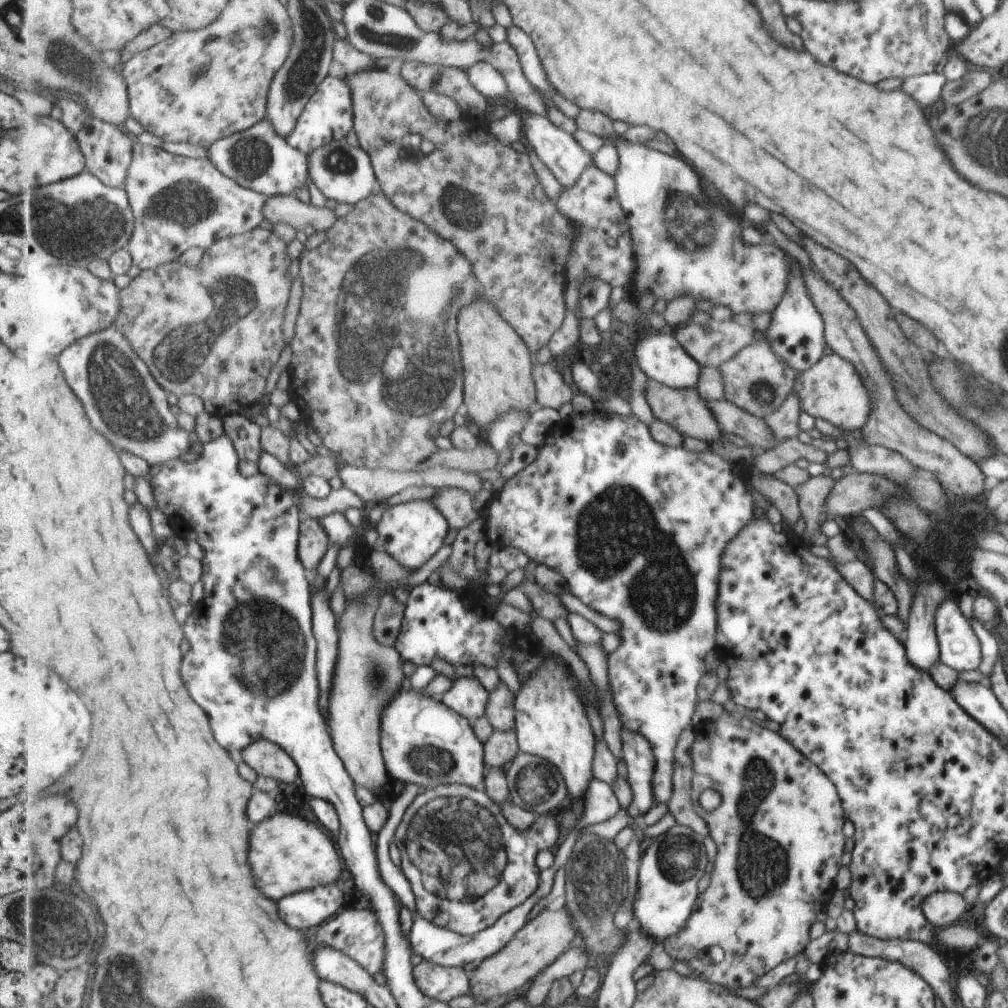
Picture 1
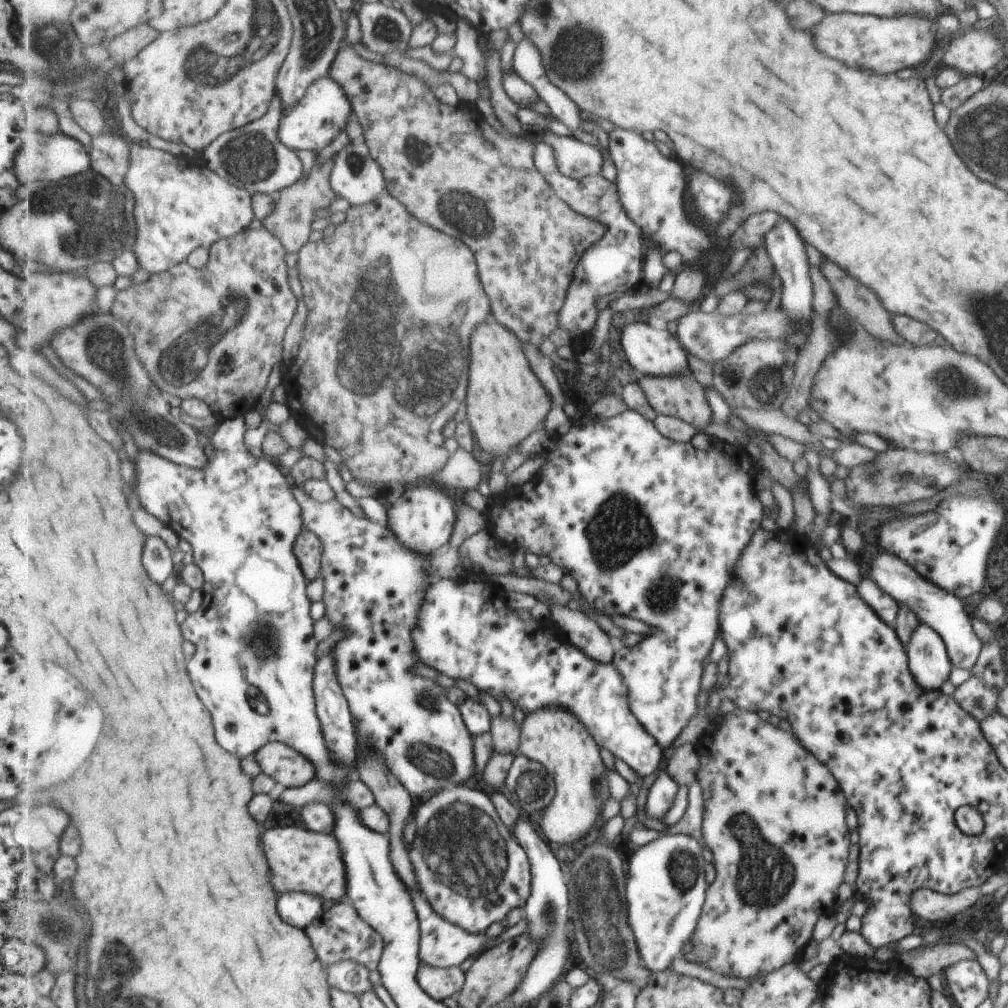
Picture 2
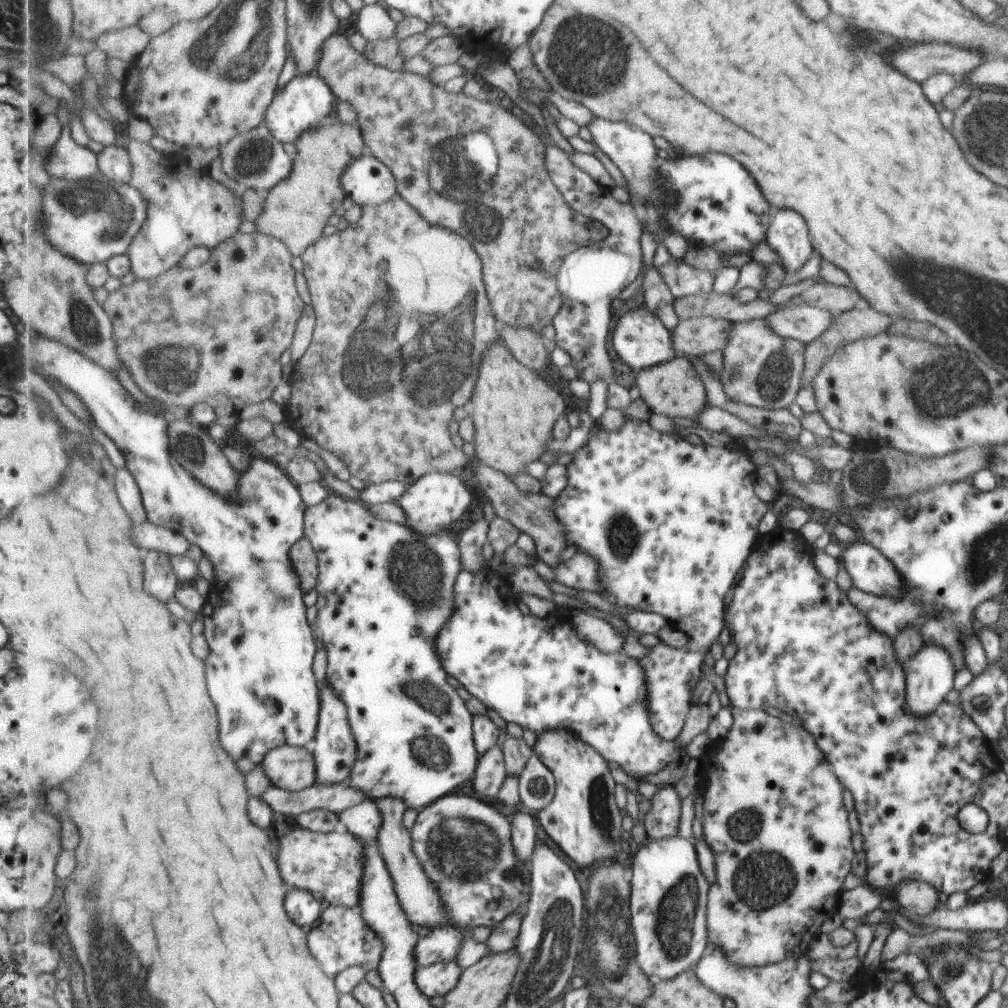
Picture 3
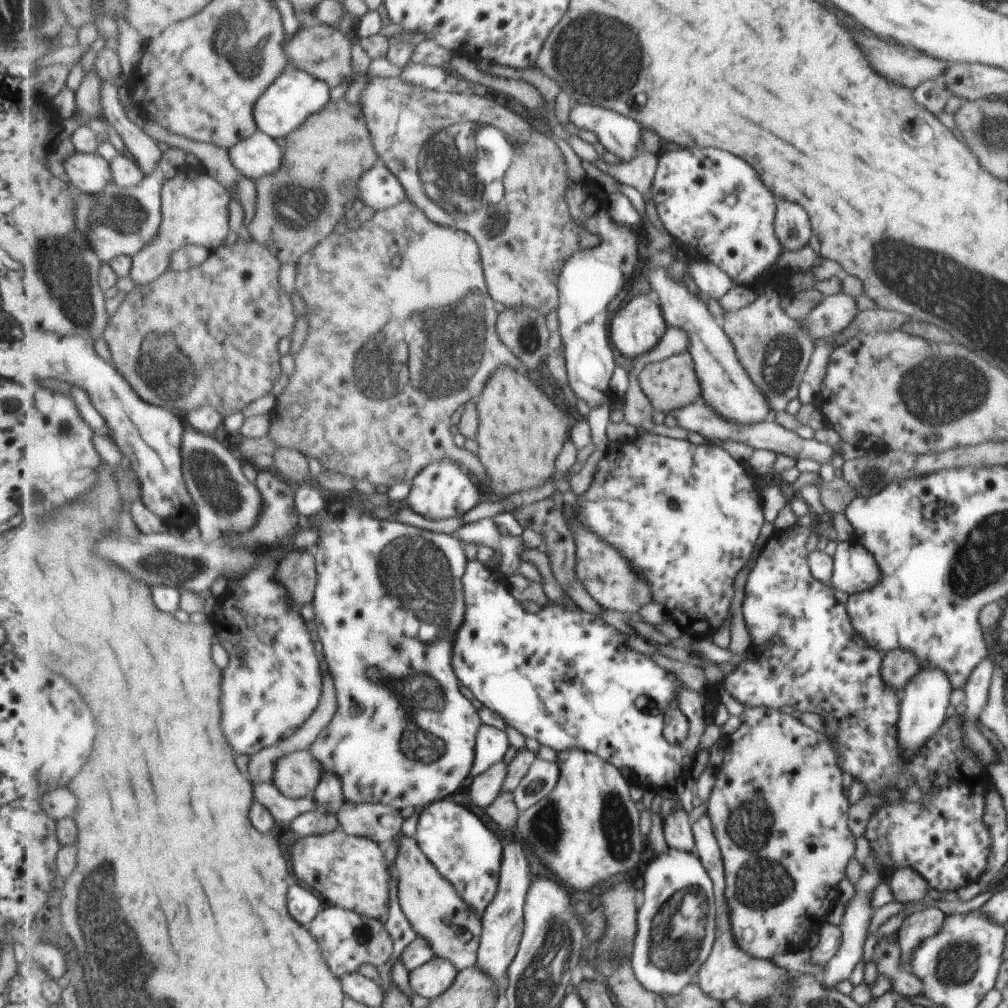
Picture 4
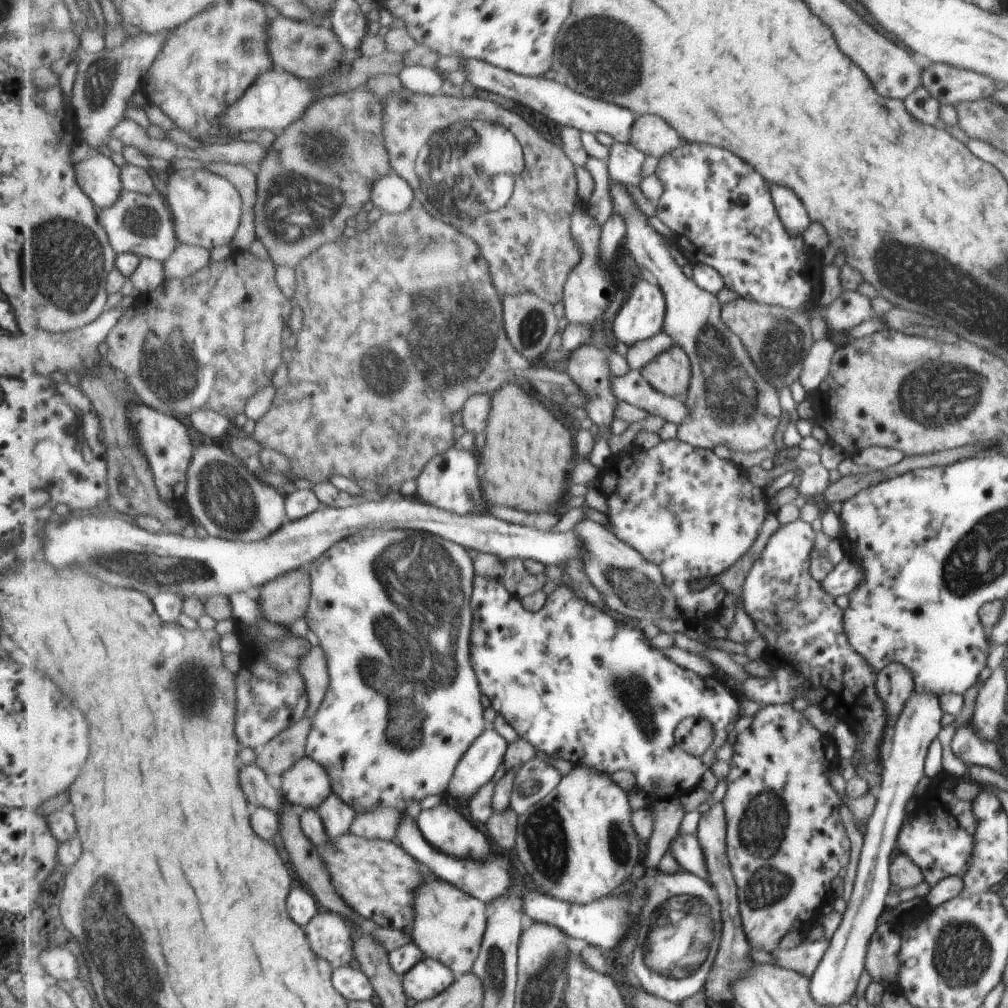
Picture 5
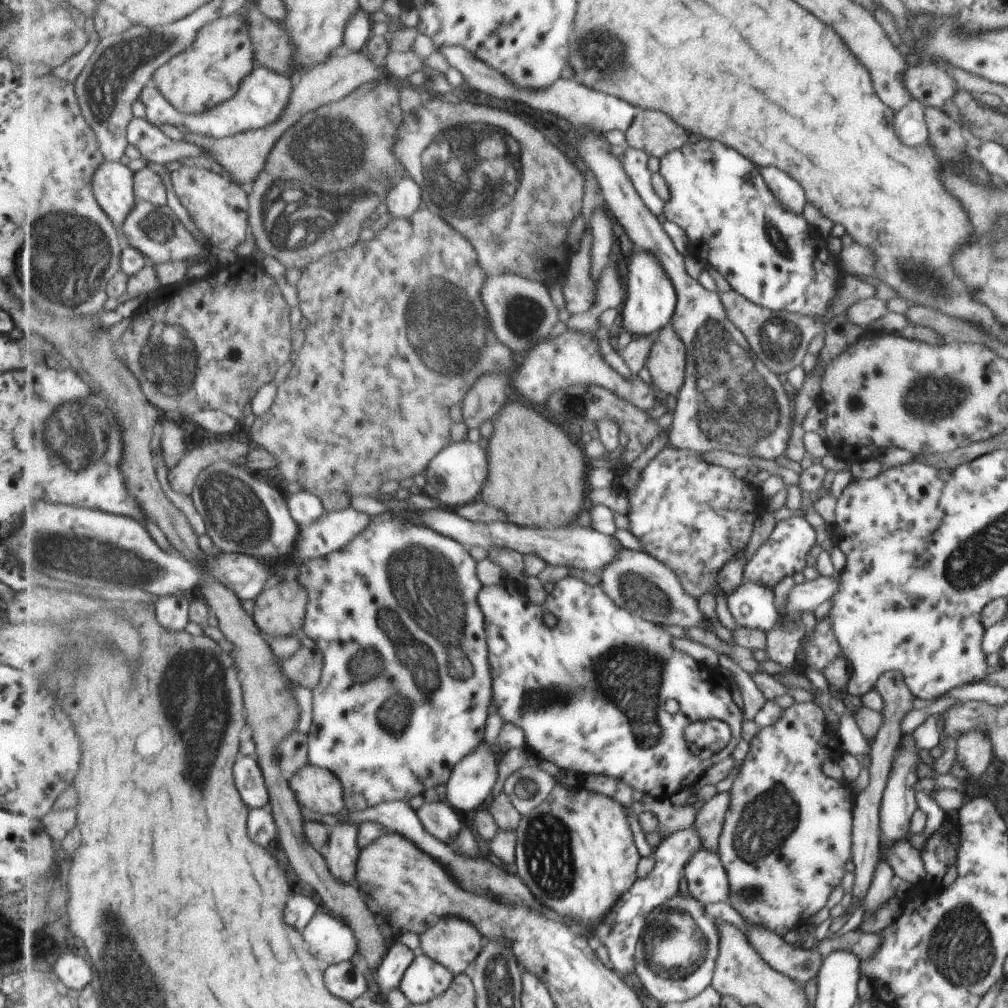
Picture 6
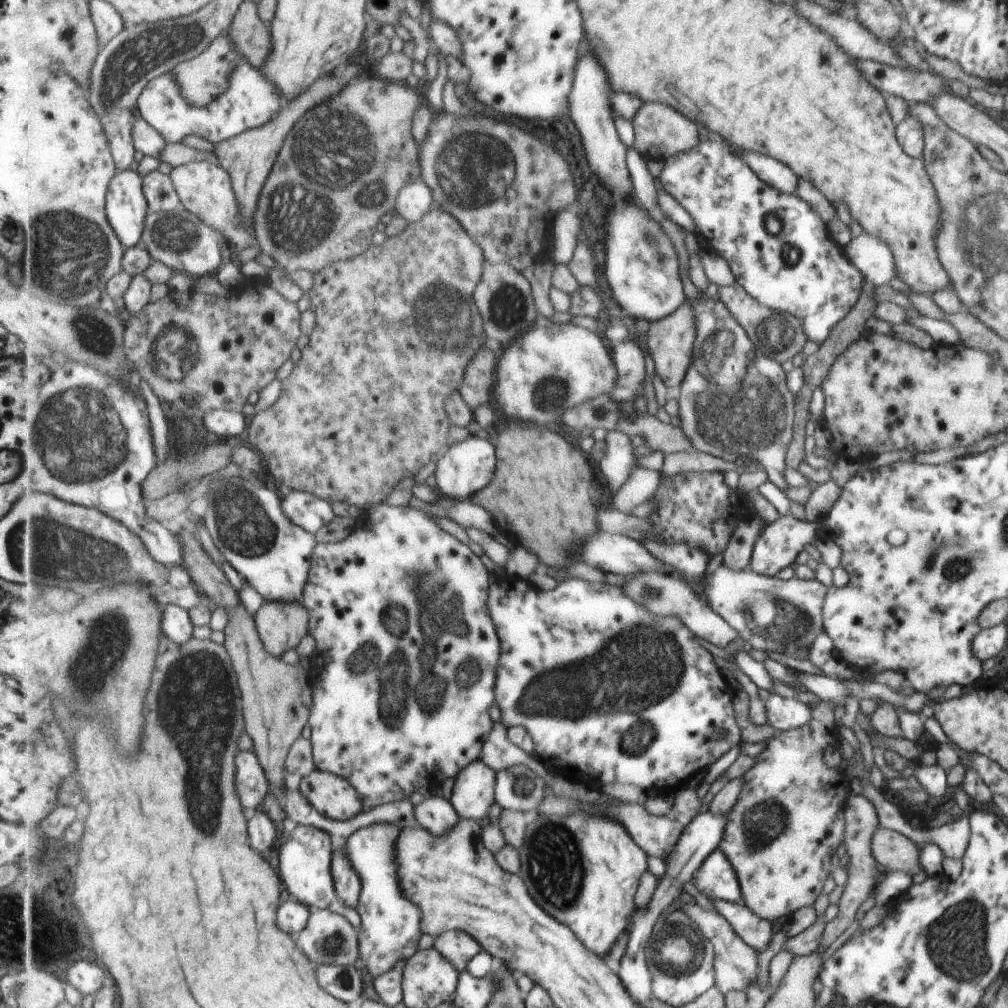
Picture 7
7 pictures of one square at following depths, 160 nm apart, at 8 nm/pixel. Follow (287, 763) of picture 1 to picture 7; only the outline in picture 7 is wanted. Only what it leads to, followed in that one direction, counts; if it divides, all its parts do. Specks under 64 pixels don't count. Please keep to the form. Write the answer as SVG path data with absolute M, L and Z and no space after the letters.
M316 769L302 777L299 792L306 795L321 814L338 821L363 812L364 804L358 790L348 779L329 771Z

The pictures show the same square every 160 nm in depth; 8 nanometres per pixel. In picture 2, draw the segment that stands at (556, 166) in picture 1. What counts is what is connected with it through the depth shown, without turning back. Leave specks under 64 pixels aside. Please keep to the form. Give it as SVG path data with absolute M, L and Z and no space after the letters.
M539 131L542 142L553 146L557 166L562 174L573 179L599 176L603 166L603 153L591 144L581 142L575 136L557 136L552 131Z

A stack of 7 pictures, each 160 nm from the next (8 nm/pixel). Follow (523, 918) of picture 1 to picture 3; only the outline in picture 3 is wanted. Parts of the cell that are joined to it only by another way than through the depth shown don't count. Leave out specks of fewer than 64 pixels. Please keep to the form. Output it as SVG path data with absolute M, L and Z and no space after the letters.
M453 925L418 926L417 932L420 936L415 949L418 967L455 961L466 941L464 932Z

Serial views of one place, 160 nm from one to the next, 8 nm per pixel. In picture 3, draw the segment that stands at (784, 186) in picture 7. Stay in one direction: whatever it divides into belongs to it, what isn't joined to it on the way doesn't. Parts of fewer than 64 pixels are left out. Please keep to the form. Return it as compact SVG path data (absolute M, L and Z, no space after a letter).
M778 209L764 238L784 272L797 272L811 256L810 236L803 218L791 210Z

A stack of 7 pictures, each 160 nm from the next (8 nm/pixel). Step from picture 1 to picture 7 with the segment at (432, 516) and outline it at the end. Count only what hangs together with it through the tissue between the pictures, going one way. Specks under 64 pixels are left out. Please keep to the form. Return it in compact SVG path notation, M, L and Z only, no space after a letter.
M470 436L464 441L452 444L449 450L436 463L435 481L436 489L442 498L451 500L469 499L475 492L489 486L495 478L495 466L497 466L495 446L485 440Z

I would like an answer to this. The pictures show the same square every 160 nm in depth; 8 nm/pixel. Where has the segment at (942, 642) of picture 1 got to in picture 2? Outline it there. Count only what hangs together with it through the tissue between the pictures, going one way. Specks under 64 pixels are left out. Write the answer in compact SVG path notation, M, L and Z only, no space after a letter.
M889 553L879 554L870 560L870 570L867 573L868 579L879 587L879 590L890 595L898 604L907 606L911 612L915 613L919 623L930 626L942 637L945 643L946 654L949 656L950 665L955 668L970 670L981 652L982 641L978 637L969 618L961 606L961 602L953 593L948 593L945 589L935 586L925 577L922 577L914 568L901 558Z

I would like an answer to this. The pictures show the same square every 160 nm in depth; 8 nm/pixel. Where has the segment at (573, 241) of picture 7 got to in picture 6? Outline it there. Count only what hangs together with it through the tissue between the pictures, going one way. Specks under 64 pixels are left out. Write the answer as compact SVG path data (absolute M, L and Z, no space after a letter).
M583 231L580 248L571 256L569 270L564 276L564 297L566 308L573 314L581 314L597 304L598 282L592 275L592 248L594 236Z

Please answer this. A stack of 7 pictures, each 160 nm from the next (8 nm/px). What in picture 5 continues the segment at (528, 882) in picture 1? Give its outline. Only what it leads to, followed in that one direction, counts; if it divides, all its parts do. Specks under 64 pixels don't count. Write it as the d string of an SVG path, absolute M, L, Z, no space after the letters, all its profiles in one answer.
M439 803L430 809L423 809L416 823L419 825L423 836L441 852L449 856L462 859L473 859L476 861L493 859L491 844L487 836L475 826L475 822L469 822L459 810L455 810L449 804Z

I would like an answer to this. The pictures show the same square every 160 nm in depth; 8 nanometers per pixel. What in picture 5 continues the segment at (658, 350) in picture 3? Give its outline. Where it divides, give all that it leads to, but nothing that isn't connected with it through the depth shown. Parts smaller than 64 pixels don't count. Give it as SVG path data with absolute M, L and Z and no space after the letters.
M647 275L636 279L626 301L613 321L614 336L630 347L663 331L665 296Z

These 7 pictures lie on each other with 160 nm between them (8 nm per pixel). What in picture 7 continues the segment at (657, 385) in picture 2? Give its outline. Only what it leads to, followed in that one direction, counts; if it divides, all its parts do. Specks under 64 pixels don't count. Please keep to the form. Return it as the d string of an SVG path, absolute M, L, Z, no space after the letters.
M685 303L680 306L671 316L661 321L653 321L648 325L647 344L648 349L653 346L653 350L649 350L655 364L655 372L664 382L667 389L682 386L686 380L687 368L691 362L691 346L695 336L693 327L692 310Z

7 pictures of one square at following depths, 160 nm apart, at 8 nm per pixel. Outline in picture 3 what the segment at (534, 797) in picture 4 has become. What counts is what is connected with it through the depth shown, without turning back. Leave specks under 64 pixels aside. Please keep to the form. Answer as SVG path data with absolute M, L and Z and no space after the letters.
M537 755L531 756L518 776L520 780L521 806L537 814L553 802L556 778L553 771Z

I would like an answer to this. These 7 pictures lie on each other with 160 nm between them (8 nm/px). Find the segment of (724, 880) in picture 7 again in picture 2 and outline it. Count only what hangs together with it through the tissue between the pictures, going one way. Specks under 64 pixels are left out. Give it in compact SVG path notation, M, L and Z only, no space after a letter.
M667 771L661 772L657 782L650 789L646 817L663 821L675 804L677 792L679 792L679 784L669 776Z

